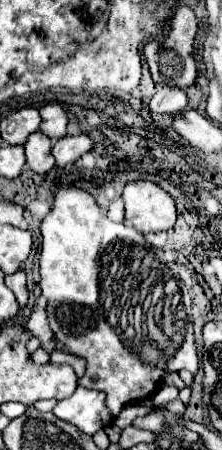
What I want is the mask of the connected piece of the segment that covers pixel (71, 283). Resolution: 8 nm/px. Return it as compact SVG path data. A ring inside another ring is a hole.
M65 186L65 188L57 190L51 212L41 222L39 274L41 274L39 286L41 286L43 296L47 298L47 316L49 316L51 330L55 332L57 340L71 354L77 354L87 360L87 373L78 379L78 385L85 388L77 388L73 392L73 396L57 402L57 406L53 408L53 414L57 418L61 418L69 424L75 424L81 432L95 434L97 430L111 424L111 416L115 418L125 404L140 399L144 400L152 395L157 390L163 374L179 372L179 370L189 370L193 374L197 372L199 360L197 360L195 342L193 342L193 322L191 322L191 316L183 312L183 310L191 310L191 276L183 274L183 270L179 270L177 262L161 260L159 250L145 244L141 232L137 232L131 226L111 222L87 190L77 188L77 186ZM143 284L153 284L159 288L147 292L147 290L143 290ZM177 306L181 308L181 312L175 312ZM157 318L175 318L175 332L171 328L163 326L161 320L157 320ZM89 389L103 390L107 394L107 400L105 400L103 392Z

